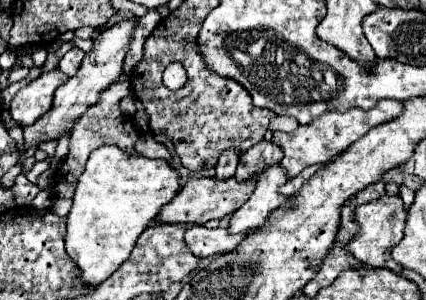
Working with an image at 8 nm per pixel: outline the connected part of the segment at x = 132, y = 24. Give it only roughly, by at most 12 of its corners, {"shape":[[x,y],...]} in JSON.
{"shape":[[138,17],[92,39],[24,143],[58,139],[122,73]]}

